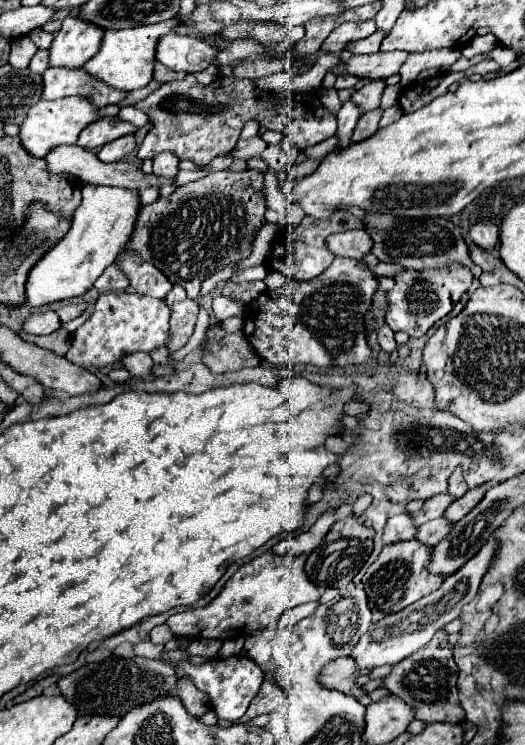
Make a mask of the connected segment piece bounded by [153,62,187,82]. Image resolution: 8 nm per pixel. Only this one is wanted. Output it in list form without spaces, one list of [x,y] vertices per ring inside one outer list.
[[[155,64],[155,72],[153,72],[153,78],[157,82],[171,82],[171,80],[183,80],[187,74],[185,72],[173,72],[169,68],[165,68],[163,64]]]

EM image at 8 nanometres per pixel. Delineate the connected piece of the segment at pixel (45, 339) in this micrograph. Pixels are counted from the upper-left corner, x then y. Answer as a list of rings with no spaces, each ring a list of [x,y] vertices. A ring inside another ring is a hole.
[[[61,328],[53,334],[47,334],[47,336],[33,336],[33,334],[19,334],[19,336],[25,338],[27,342],[35,342],[37,346],[43,346],[45,350],[51,350],[61,356],[65,356],[67,350],[71,348],[71,334],[65,328]]]

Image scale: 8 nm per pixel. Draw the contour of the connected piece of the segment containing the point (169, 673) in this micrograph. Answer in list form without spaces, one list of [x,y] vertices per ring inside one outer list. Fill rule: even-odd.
[[[109,656],[103,662],[85,664],[57,682],[61,694],[75,704],[79,714],[87,716],[125,716],[131,708],[157,700],[159,696],[173,696],[177,686],[177,672],[169,662],[149,660],[143,656],[117,658]]]

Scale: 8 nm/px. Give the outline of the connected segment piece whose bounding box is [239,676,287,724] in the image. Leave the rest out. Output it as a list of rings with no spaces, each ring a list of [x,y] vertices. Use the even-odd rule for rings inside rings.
[[[265,676],[263,684],[261,684],[261,688],[259,688],[259,692],[257,692],[257,696],[251,700],[247,712],[241,716],[239,722],[245,724],[245,722],[249,722],[249,720],[255,718],[255,716],[275,712],[275,710],[277,710],[279,706],[283,706],[285,702],[287,702],[287,694],[285,694],[275,682],[271,682],[269,676]]]

